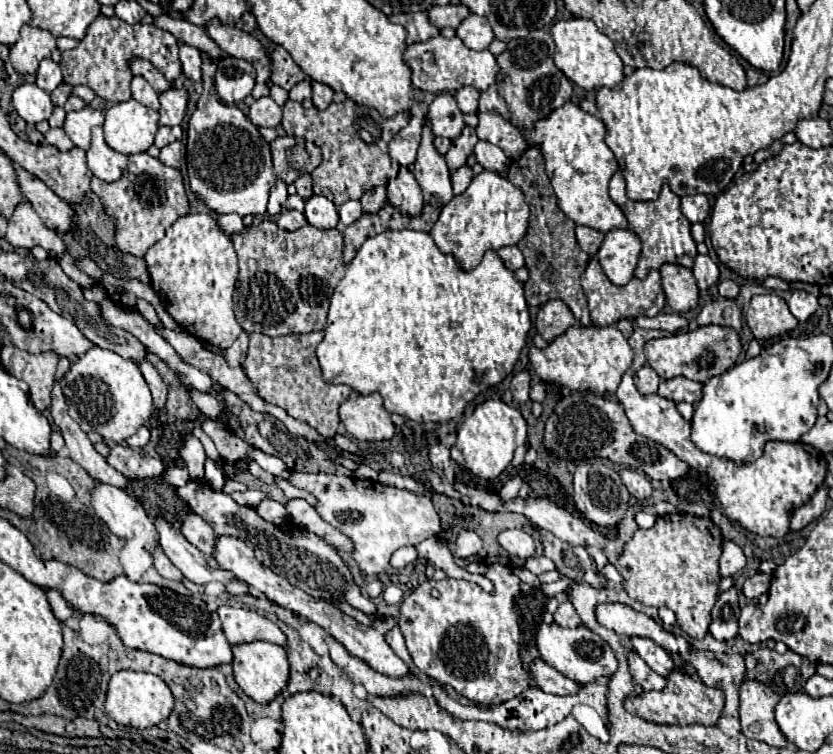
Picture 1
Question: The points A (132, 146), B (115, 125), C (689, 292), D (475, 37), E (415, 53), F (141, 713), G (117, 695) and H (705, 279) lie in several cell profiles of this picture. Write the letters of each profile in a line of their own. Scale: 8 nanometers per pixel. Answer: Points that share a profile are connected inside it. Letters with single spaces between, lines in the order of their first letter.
A B
C
D
E
F G
H

